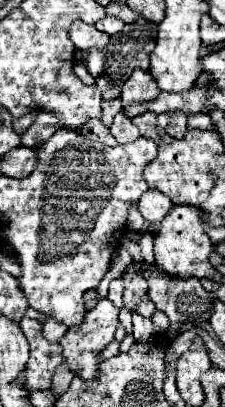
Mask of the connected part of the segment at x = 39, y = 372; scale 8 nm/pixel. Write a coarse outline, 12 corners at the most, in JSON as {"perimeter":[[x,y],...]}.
{"perimeter":[[30,317],[20,329],[30,345],[26,387],[50,389],[62,363],[60,343],[44,339],[42,325]]}

